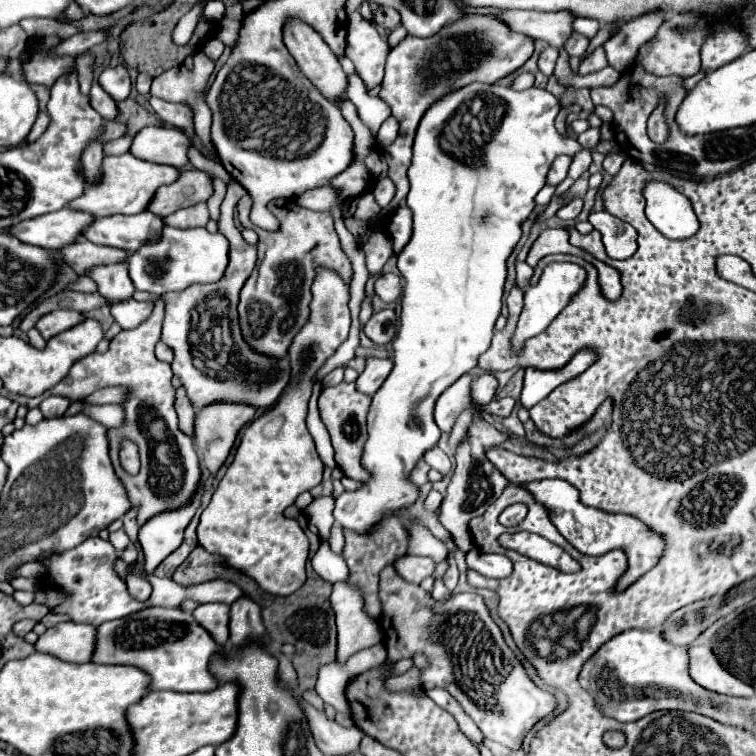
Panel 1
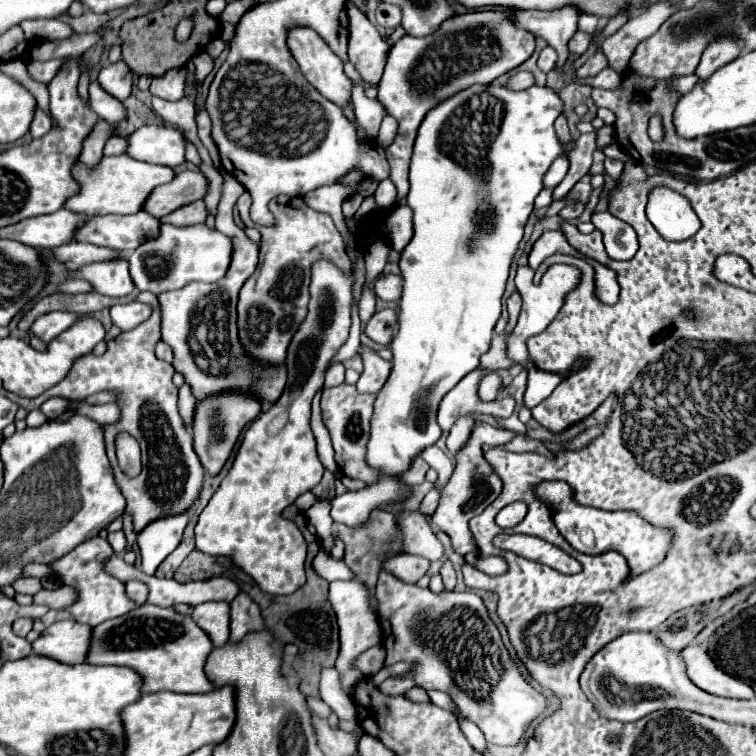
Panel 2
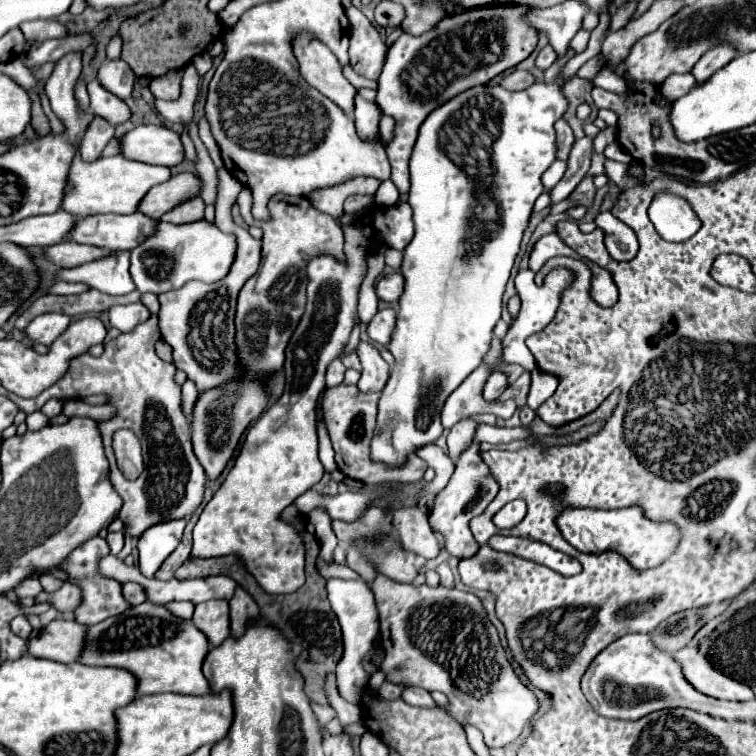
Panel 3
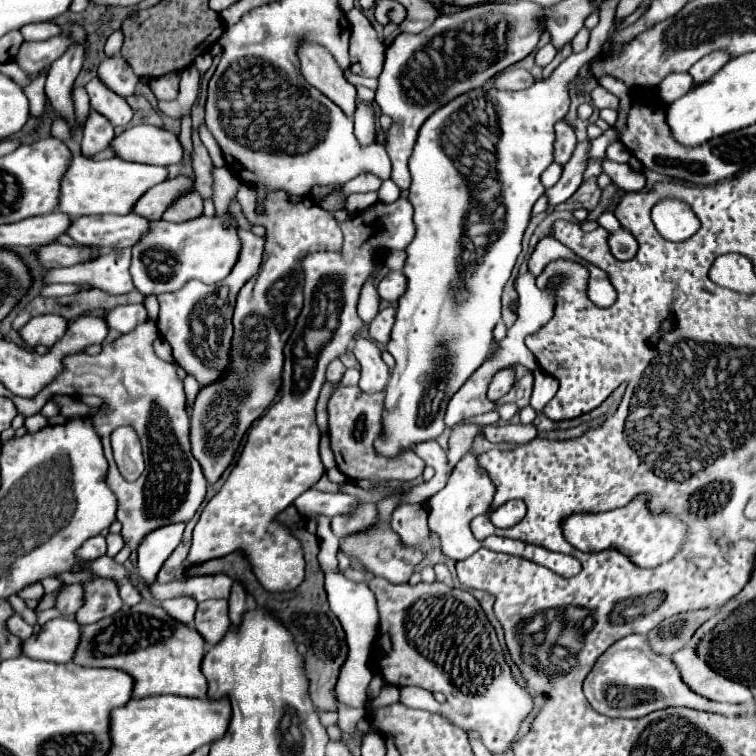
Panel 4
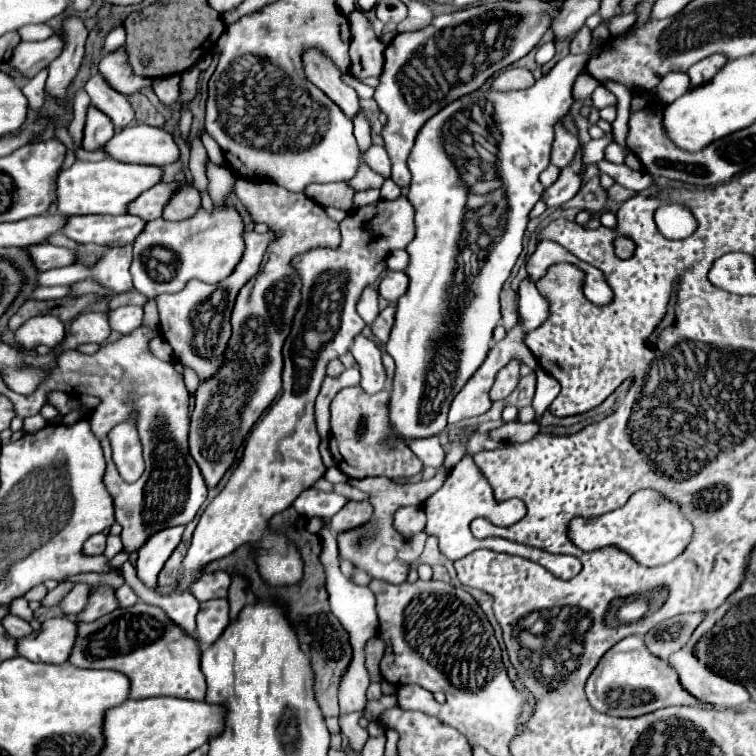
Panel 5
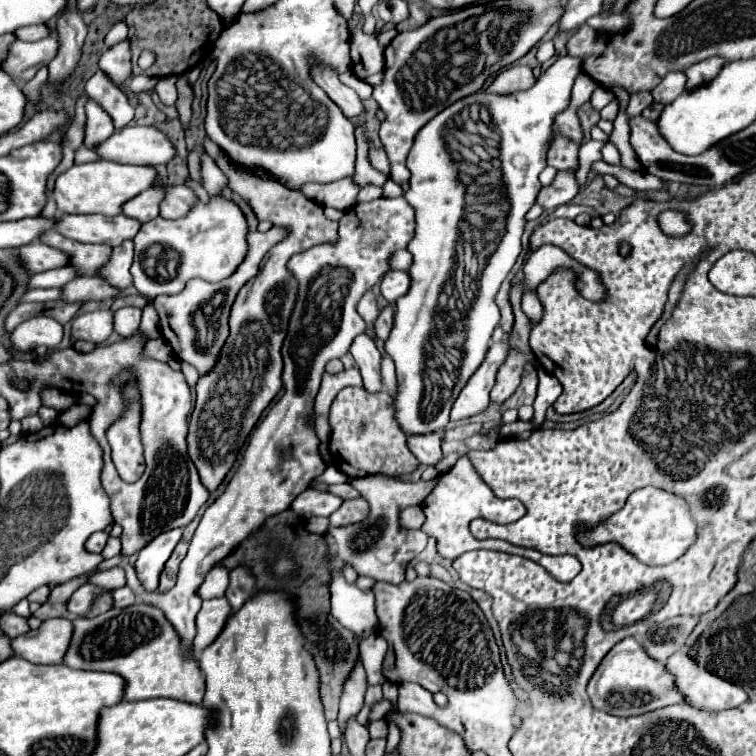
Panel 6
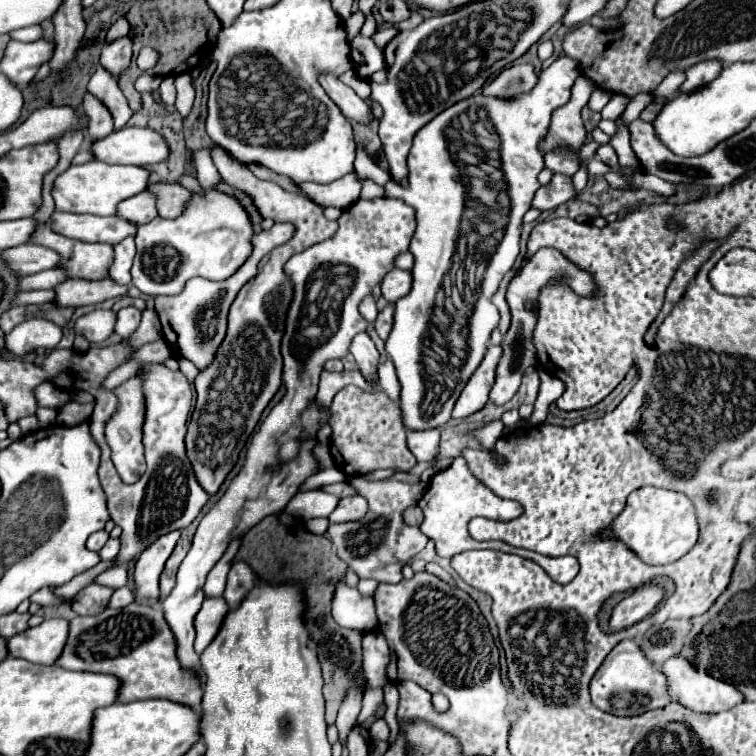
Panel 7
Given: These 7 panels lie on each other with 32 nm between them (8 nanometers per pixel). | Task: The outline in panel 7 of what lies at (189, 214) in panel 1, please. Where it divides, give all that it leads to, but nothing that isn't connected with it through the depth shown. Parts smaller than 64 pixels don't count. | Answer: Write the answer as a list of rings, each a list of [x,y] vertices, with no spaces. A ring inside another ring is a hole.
[[[156,182],[148,186],[148,192],[156,198],[156,208],[162,218],[176,218],[190,200],[190,190],[182,188],[180,184]]]

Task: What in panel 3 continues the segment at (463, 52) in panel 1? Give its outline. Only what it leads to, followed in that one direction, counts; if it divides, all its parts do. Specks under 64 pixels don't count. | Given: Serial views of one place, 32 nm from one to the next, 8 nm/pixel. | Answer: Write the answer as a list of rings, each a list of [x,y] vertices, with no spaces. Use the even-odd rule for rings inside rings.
[[[524,4],[472,8],[454,16],[444,16],[432,30],[420,36],[402,34],[390,46],[384,70],[378,78],[376,104],[384,114],[396,120],[386,152],[392,164],[392,182],[398,186],[400,194],[410,188],[408,160],[418,128],[426,116],[440,104],[446,104],[472,86],[490,82],[494,76],[532,54],[538,44],[538,32],[528,24],[528,12],[534,12],[534,8]]]

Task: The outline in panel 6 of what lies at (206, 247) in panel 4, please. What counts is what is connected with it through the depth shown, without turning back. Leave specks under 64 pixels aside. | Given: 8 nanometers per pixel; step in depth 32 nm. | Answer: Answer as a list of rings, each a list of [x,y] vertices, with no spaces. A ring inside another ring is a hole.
[[[210,196],[208,204],[196,202],[192,210],[178,220],[156,218],[142,224],[134,238],[134,264],[130,268],[134,286],[142,296],[178,294],[190,278],[220,282],[236,272],[248,254],[248,224],[242,210],[224,196]]]

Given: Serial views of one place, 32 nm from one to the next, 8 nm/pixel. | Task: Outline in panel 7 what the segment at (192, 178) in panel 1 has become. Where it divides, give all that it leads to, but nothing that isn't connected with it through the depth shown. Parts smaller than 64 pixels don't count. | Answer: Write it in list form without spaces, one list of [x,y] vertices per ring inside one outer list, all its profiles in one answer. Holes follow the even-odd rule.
[[[140,192],[128,200],[122,200],[116,208],[116,216],[122,220],[128,220],[136,226],[148,224],[156,216],[156,202],[150,196],[150,192]]]

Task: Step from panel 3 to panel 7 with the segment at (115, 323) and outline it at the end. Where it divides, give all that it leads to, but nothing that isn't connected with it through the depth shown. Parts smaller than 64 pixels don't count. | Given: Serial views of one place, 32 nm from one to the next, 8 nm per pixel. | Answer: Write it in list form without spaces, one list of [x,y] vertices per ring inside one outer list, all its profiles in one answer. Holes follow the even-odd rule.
[[[122,308],[118,312],[118,322],[116,322],[116,334],[120,334],[122,338],[128,338],[136,326],[140,324],[142,312],[138,308]]]

